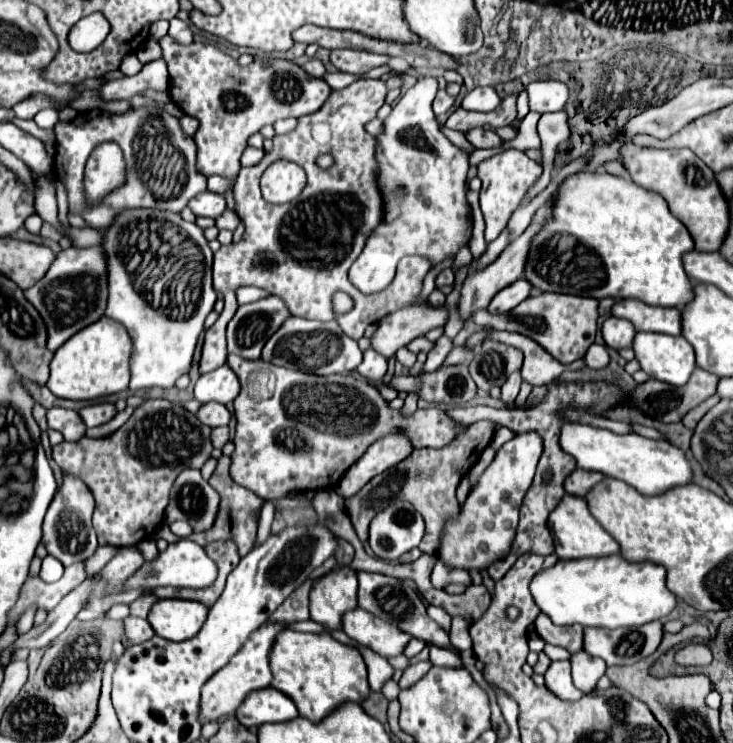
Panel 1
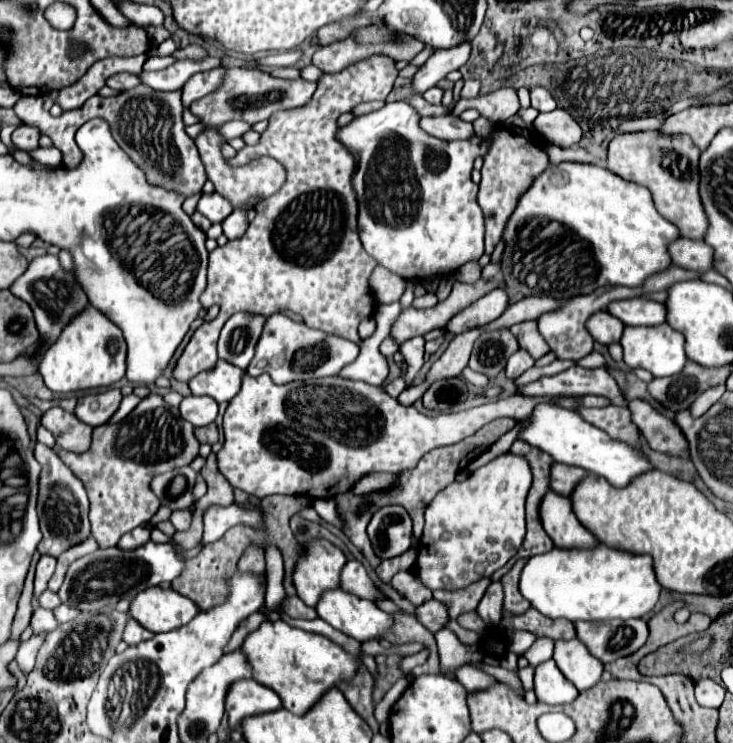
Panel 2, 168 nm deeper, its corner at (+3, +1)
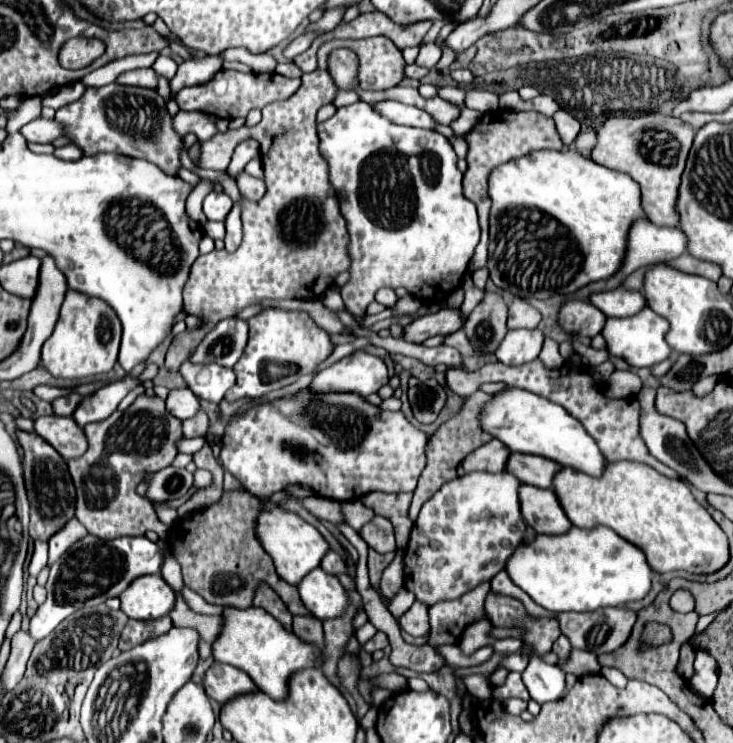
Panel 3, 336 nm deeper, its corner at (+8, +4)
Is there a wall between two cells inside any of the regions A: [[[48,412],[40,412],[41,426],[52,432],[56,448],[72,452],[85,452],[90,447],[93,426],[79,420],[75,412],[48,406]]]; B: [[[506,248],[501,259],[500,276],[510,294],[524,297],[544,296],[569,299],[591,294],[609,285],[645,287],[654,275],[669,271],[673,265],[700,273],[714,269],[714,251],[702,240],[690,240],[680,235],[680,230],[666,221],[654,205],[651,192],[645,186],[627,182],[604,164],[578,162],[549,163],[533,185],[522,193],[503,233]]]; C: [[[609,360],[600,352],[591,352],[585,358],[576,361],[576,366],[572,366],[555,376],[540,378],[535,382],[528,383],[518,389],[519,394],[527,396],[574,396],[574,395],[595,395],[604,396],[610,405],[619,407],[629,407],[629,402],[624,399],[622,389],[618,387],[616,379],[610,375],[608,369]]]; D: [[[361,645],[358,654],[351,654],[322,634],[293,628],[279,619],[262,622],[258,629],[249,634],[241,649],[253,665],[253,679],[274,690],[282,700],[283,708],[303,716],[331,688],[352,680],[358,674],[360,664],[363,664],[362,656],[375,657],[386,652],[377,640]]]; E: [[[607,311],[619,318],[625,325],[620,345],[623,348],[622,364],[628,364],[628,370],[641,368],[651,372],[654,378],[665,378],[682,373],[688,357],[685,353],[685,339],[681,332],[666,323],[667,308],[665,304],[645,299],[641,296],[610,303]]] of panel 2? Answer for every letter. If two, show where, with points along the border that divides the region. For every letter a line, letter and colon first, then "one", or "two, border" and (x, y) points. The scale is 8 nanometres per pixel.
A: one
B: two, border (681, 237), (678, 237), (667, 248), (673, 264)
C: two, border (576, 365), (586, 368), (606, 366)
D: one
E: two, border (665, 323), (656, 326), (625, 326)

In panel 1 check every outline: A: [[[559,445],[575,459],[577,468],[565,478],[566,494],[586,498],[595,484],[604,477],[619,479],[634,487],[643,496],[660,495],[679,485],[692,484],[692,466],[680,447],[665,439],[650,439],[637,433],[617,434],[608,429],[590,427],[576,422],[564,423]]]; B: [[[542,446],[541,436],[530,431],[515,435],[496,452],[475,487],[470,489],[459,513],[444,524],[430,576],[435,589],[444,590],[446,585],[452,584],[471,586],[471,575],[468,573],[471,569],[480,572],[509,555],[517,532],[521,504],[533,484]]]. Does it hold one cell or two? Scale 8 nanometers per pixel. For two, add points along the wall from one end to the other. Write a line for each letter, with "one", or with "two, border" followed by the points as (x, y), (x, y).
A: two, border (577, 468), (596, 470), (604, 476)
B: two, border (437, 558), (440, 558), (451, 568), (463, 569), (467, 572)

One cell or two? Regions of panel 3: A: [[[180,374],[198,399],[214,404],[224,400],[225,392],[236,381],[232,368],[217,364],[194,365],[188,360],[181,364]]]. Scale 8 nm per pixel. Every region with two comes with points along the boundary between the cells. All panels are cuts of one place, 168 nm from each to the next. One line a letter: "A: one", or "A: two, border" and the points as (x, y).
A: one

